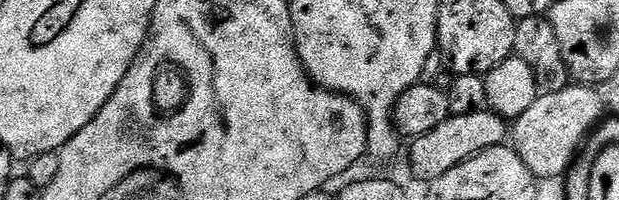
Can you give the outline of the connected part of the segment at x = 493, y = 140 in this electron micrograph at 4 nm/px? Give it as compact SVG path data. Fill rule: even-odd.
M483 108L475 115L455 115L448 117L435 131L427 131L427 135L412 138L409 149L409 169L422 183L439 179L439 175L447 175L451 167L479 155L496 145L506 144L511 129L506 118Z

